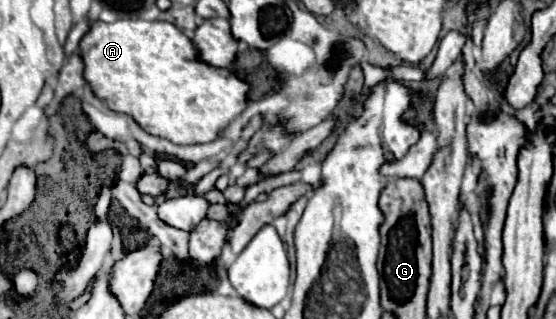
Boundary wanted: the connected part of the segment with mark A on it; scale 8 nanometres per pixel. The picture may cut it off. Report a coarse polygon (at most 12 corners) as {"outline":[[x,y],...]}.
{"outline":[[94,22],[84,78],[114,112],[204,144],[248,82],[170,22]]}

